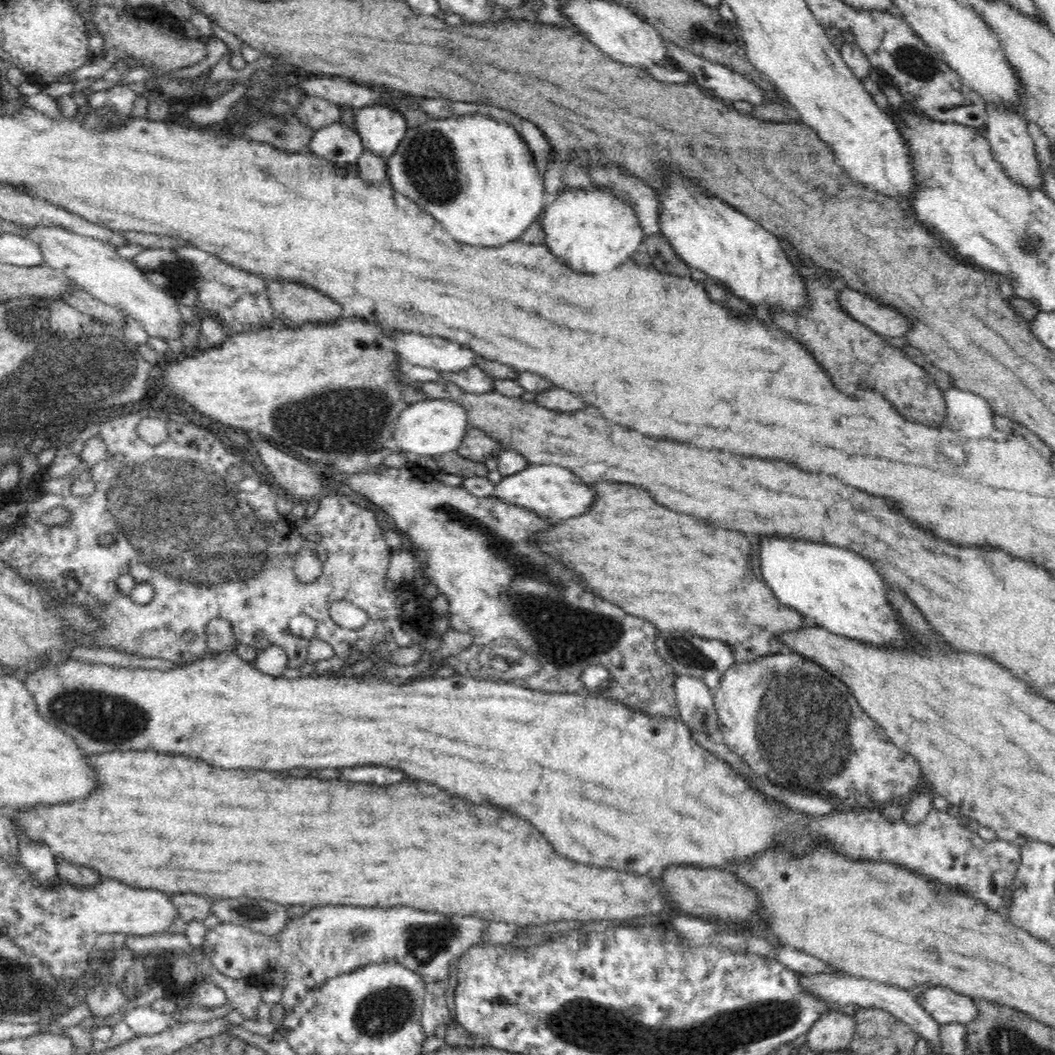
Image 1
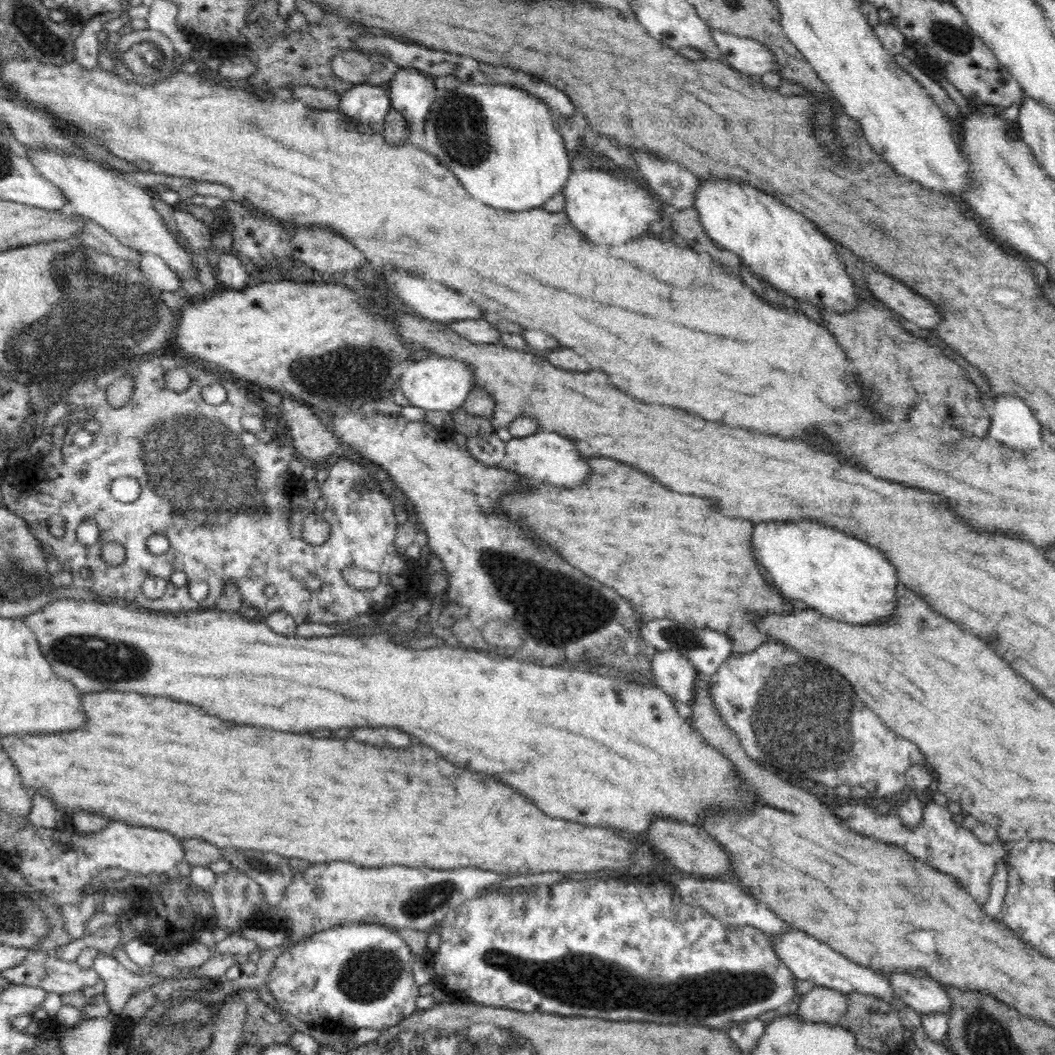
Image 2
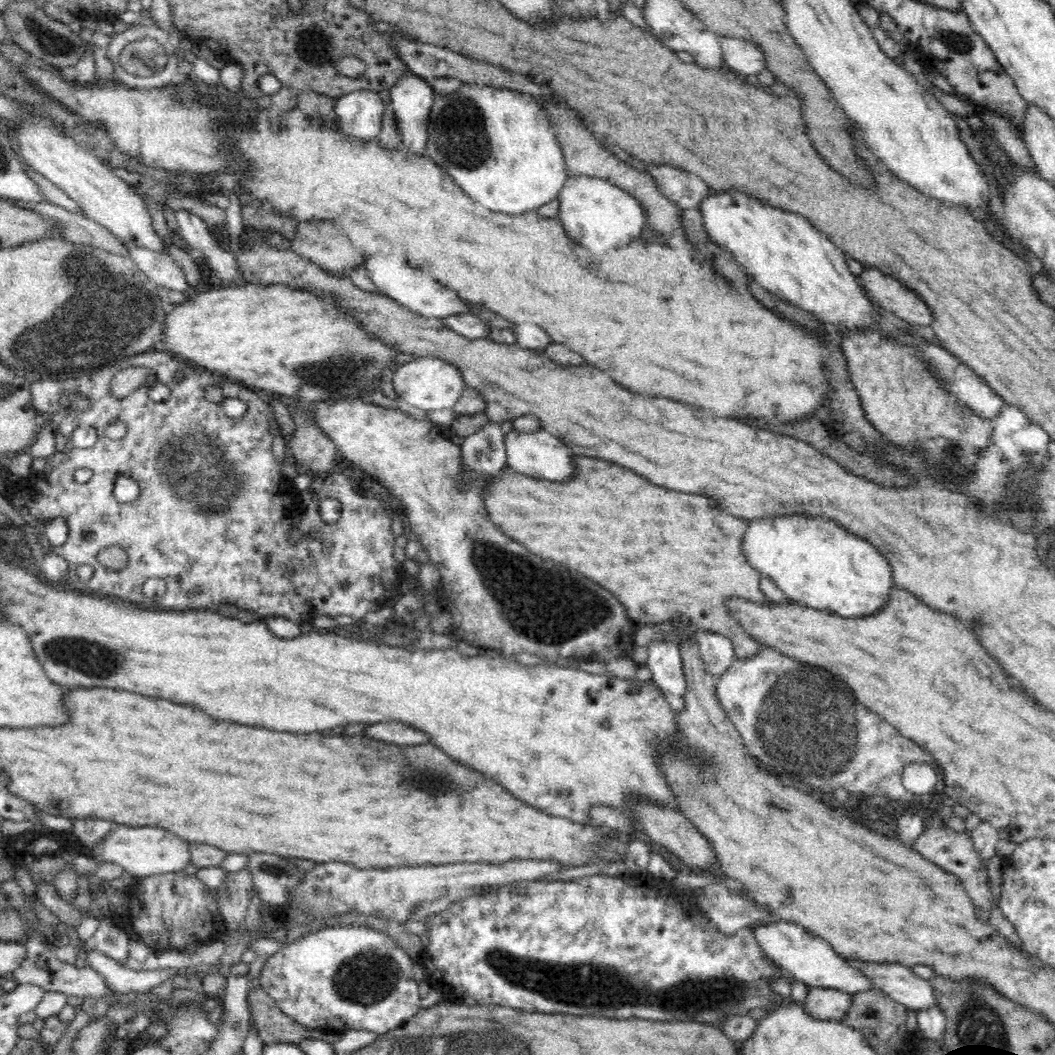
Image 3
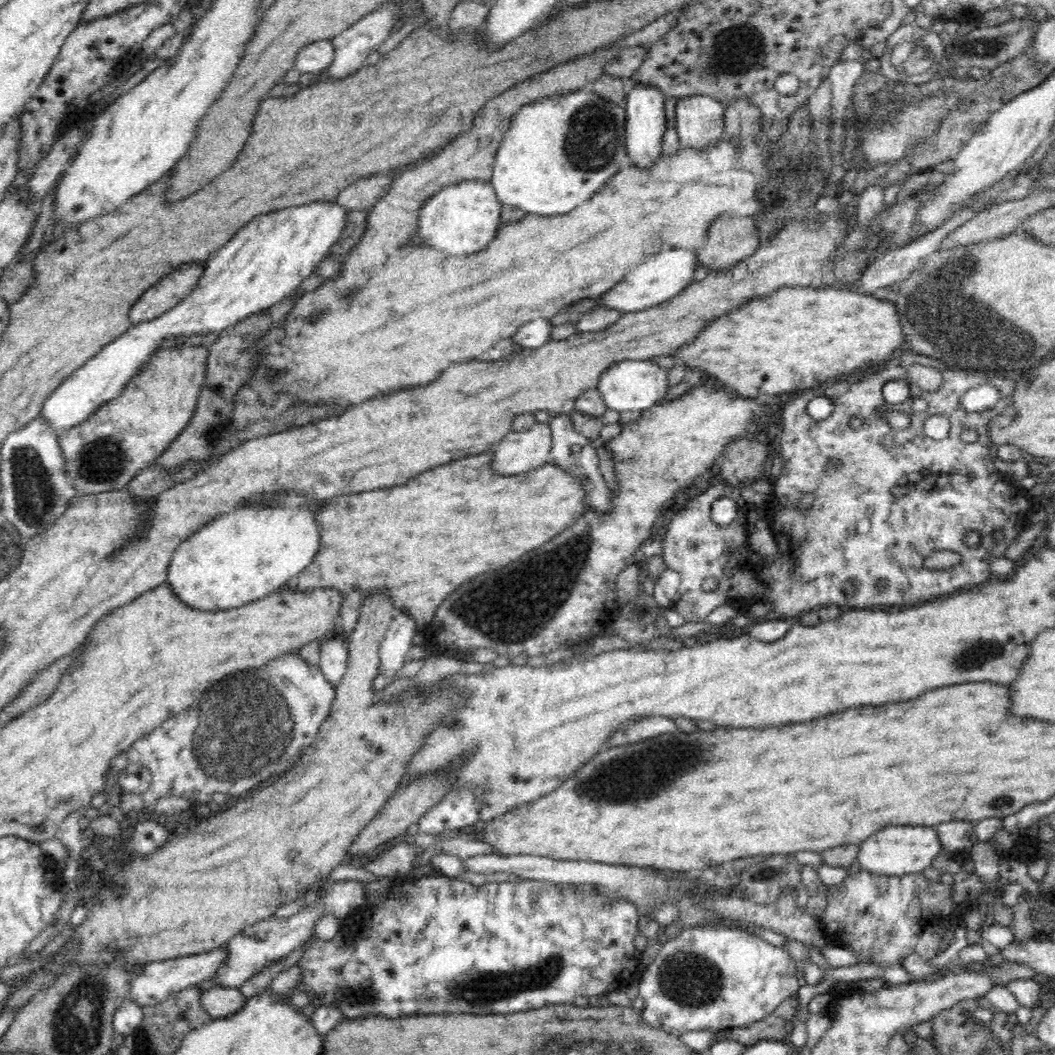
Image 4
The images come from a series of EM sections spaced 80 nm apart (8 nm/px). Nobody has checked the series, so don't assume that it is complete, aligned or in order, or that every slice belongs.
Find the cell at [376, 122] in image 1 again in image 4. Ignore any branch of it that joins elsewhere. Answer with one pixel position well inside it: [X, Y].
[644, 110]

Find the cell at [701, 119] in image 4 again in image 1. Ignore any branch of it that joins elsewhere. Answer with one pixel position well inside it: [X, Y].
[337, 143]

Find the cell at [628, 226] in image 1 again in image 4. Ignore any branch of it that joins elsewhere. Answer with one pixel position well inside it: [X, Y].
[461, 219]

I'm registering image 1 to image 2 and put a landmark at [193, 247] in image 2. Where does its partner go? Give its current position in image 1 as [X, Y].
[164, 298]

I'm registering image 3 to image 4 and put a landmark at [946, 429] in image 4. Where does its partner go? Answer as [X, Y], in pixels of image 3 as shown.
[108, 429]

